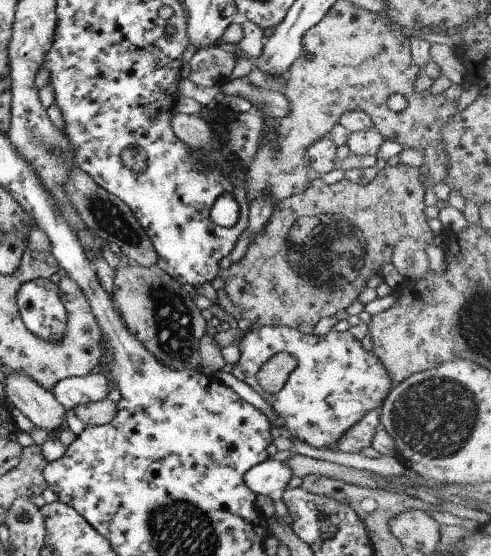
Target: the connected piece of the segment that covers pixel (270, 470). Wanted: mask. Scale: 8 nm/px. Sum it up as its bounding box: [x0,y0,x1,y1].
[244,460,291,496]

